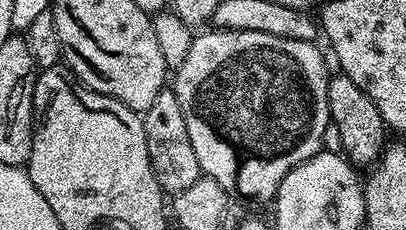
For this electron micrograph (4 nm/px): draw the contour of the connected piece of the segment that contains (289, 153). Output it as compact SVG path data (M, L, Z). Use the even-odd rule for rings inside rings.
M215 28L213 32L199 32L193 38L184 63L172 77L184 123L188 123L192 151L196 151L203 174L216 179L231 198L273 202L284 175L322 149L324 131L331 124L326 61L319 46L309 41L280 39L264 35L264 31Z

